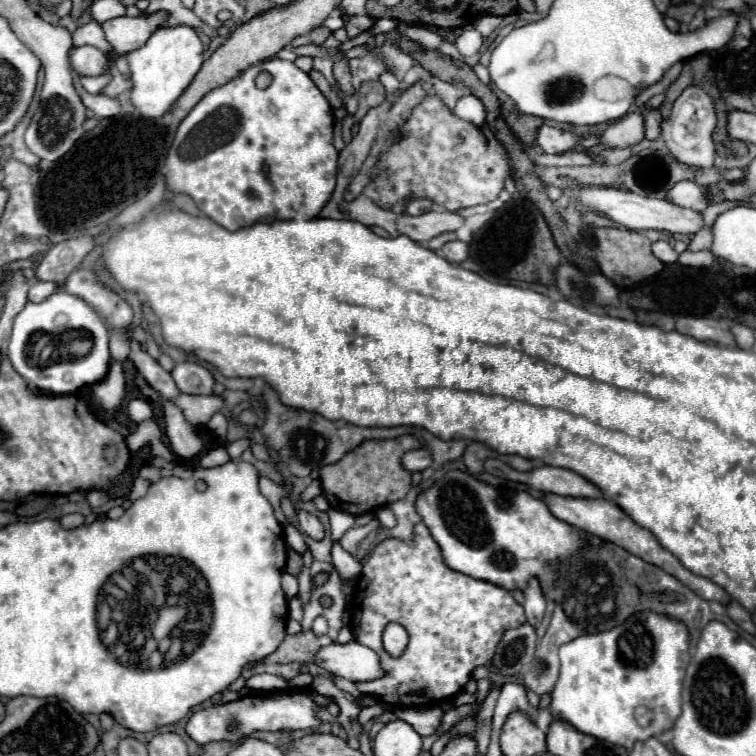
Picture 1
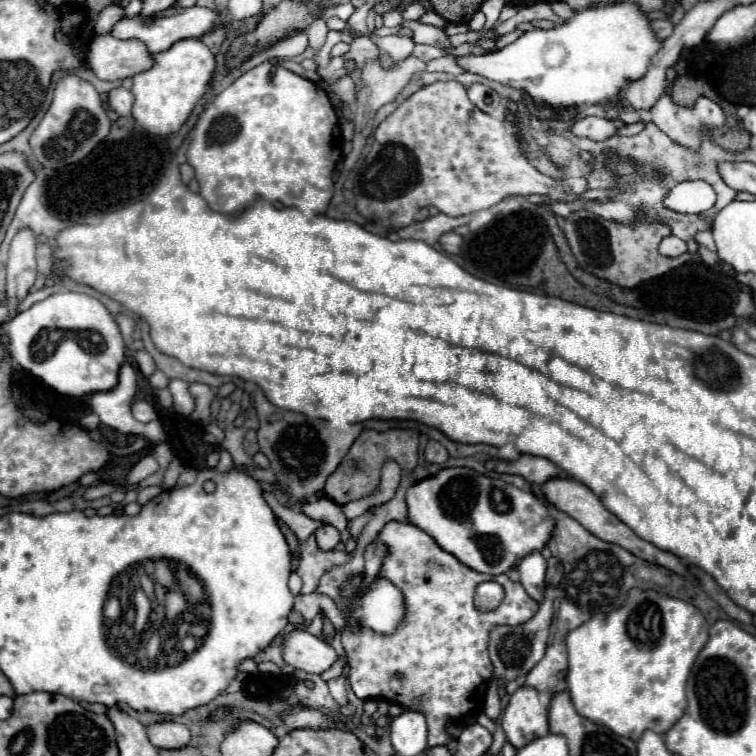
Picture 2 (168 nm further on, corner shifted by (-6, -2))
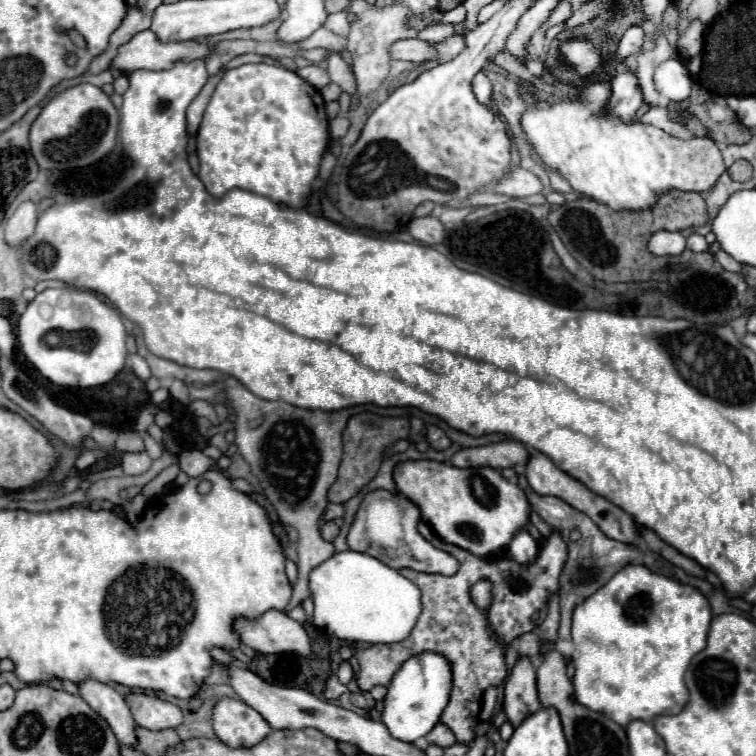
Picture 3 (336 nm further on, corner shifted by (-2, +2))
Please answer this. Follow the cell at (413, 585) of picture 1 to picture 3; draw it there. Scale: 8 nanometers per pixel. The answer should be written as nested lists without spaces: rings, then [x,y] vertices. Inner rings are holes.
[[[420,522],[418,526],[420,534],[432,542],[434,546],[438,546],[440,550],[452,554],[458,562],[460,562],[460,568],[456,574],[452,576],[444,576],[444,574],[424,574],[424,572],[416,572],[416,570],[402,570],[402,574],[406,578],[410,578],[420,590],[422,590],[422,614],[414,626],[414,630],[410,632],[410,636],[398,644],[374,644],[374,646],[368,646],[368,648],[350,648],[350,646],[342,646],[340,648],[340,656],[342,658],[348,658],[350,654],[354,654],[358,658],[358,664],[360,664],[360,672],[358,672],[358,686],[360,690],[372,690],[374,686],[388,686],[390,684],[390,678],[398,672],[398,668],[402,666],[402,662],[406,662],[406,658],[414,656],[414,654],[420,654],[422,650],[432,650],[432,652],[440,652],[444,654],[450,662],[452,662],[452,674],[454,674],[454,684],[452,684],[452,696],[450,696],[450,702],[440,718],[442,724],[446,724],[458,742],[462,744],[468,744],[470,740],[476,738],[474,734],[474,726],[480,722],[480,708],[482,708],[482,696],[486,692],[488,686],[498,686],[504,682],[506,678],[506,664],[504,664],[504,644],[510,644],[514,638],[518,638],[520,634],[524,632],[530,632],[534,628],[538,628],[542,624],[542,620],[546,618],[546,610],[548,610],[548,598],[558,592],[558,578],[560,578],[560,572],[564,568],[564,562],[568,558],[568,548],[566,548],[566,542],[562,540],[560,532],[554,530],[548,538],[542,538],[538,542],[538,556],[528,562],[528,564],[520,564],[516,562],[514,558],[508,558],[508,556],[474,556],[472,552],[460,548],[460,546],[454,546],[454,544],[448,544],[448,542],[442,542],[438,538],[438,534],[432,530],[430,524],[426,522]],[[480,580],[488,580],[492,584],[492,602],[488,606],[488,610],[480,610],[472,598],[470,598],[470,588],[472,584],[480,582]]]

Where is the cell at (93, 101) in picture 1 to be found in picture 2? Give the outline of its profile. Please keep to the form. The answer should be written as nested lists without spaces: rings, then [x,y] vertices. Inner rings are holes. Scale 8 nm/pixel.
[[[114,88],[110,94],[108,94],[108,102],[110,102],[110,108],[118,114],[118,116],[130,116],[130,110],[132,110],[132,92],[126,90],[126,88]]]

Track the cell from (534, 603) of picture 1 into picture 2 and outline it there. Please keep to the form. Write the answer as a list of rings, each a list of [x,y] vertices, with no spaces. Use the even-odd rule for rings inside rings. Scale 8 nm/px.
[[[540,552],[528,554],[520,562],[518,572],[520,572],[520,584],[524,586],[528,596],[538,604],[542,604],[546,588],[546,560],[542,558],[542,554]]]

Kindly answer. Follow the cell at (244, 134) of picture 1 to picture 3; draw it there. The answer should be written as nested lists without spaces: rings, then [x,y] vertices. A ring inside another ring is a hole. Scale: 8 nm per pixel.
[[[244,64],[224,72],[210,96],[202,124],[196,136],[196,152],[200,158],[200,180],[206,190],[220,198],[232,188],[248,190],[270,198],[278,204],[300,208],[306,204],[310,184],[318,174],[322,154],[328,148],[328,118],[320,92],[302,80],[296,72],[270,64]]]

